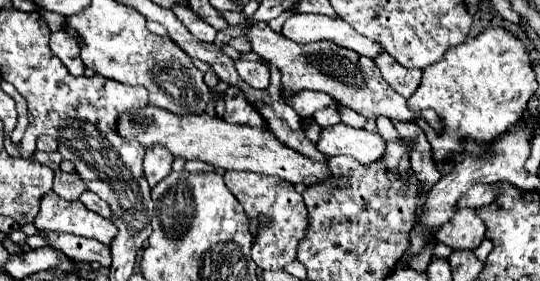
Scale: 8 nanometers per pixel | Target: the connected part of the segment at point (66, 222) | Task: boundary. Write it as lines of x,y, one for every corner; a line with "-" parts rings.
54,191
46,193
40,203
40,211
34,217
34,225
38,229
64,231
88,239
96,239
104,245
110,245
118,233
116,225
110,219
104,219
90,209
86,209
80,201
66,201
58,197

